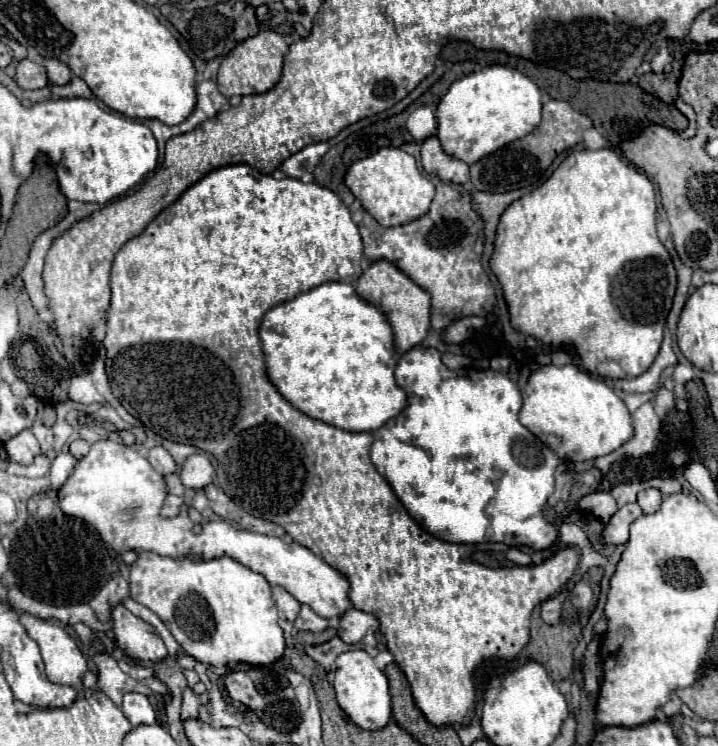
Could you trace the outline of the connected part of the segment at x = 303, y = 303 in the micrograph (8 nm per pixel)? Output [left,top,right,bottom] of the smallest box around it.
[258,281,406,431]

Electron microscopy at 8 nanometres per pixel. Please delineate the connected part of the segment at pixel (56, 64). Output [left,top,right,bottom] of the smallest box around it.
[44,59,72,85]

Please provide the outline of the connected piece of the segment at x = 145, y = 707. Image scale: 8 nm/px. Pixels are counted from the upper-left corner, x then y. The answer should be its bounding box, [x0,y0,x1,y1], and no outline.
[122,693,156,727]

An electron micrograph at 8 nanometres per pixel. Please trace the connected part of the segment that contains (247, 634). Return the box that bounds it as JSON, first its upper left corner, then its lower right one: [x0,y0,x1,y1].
[130,553,286,665]

